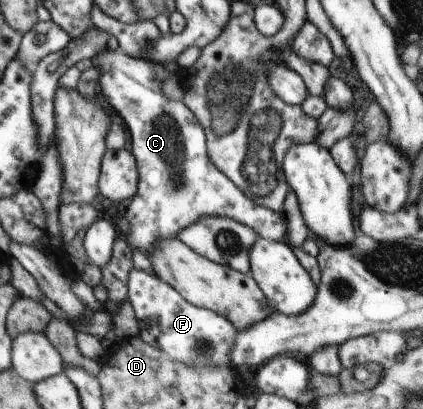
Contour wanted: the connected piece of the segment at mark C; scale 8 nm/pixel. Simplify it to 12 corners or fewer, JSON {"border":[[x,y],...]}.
{"border":[[92,58],[125,121],[138,188],[121,236],[148,256],[203,217],[261,238],[283,214],[207,155],[199,120],[163,95],[164,66]]}

